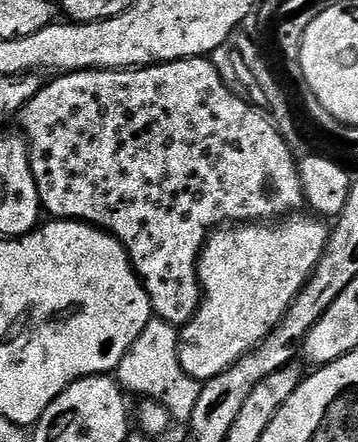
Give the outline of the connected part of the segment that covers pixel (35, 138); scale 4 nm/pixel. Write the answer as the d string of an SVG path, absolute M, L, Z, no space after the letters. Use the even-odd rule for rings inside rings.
M207 57L203 58L183 58L177 62L160 62L156 66L141 66L130 70L74 70L71 74L60 74L52 83L41 85L40 91L37 92L32 99L27 102L18 115L19 129L22 131L23 137L28 140L28 149L32 155L32 171L34 172L34 180L38 184L38 196L40 197L40 205L45 211L48 210L53 219L67 220L69 222L87 222L89 226L96 226L100 230L105 230L107 234L112 234L124 245L124 251L128 253L128 258L132 262L132 267L136 269L136 274L140 278L140 283L146 288L148 299L152 305L152 313L155 317L162 321L168 322L175 328L181 328L195 316L196 310L201 303L201 286L200 286L200 256L204 253L204 244L208 241L209 234L213 233L217 228L223 227L225 224L260 224L265 220L283 220L299 211L305 205L304 189L300 187L300 168L297 159L292 159L292 150L289 139L280 135L280 129L270 121L268 115L263 110L256 109L246 100L242 100L239 96L227 86L222 80L222 76L218 72L218 68Z

